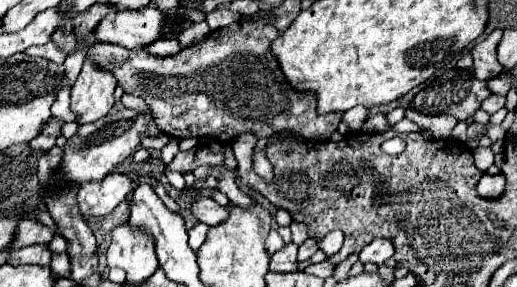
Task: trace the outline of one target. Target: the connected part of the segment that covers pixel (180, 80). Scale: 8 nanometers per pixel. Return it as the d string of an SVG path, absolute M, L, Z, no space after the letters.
M239 20L229 24L227 28L211 32L203 42L191 44L183 48L175 56L151 56L145 50L127 50L117 44L99 42L87 48L85 60L95 64L101 70L113 72L117 78L117 86L123 88L125 94L141 96L159 126L161 132L173 138L215 138L217 142L231 144L241 134L251 132L259 140L267 140L271 134L281 130L291 130L295 134L303 134L307 140L327 140L339 126L341 114L317 114L315 112L315 100L313 94L301 94L293 88L289 88L285 76L281 76L279 64L275 56L271 54L271 42L277 38L279 32L275 26L263 22L263 20Z

